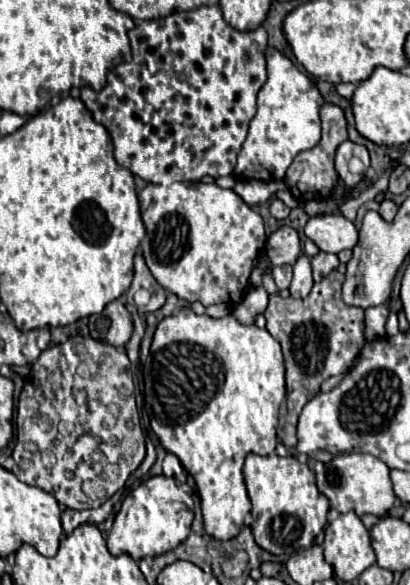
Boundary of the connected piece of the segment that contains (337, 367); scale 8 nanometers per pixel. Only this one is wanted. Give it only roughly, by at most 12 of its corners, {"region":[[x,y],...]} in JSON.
{"region":[[330,272],[306,298],[270,294],[286,362],[286,426],[364,346],[364,310]]}

